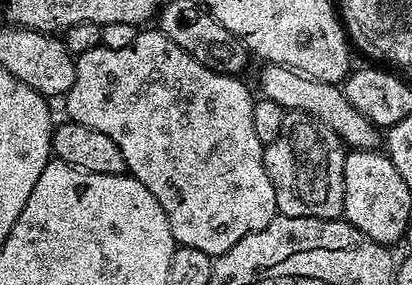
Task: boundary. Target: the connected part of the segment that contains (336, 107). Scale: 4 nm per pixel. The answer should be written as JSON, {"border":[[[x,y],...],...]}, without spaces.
{"border":[[[264,63],[262,67],[259,72],[259,88],[266,99],[277,102],[277,106],[281,106],[287,112],[304,112],[325,122],[325,126],[329,126],[329,130],[336,132],[348,149],[375,150],[380,147],[380,129],[376,128],[373,122],[369,122],[369,118],[365,118],[365,114],[361,114],[361,110],[357,110],[353,102],[349,102],[340,85],[302,76],[300,72],[294,72],[292,68],[280,64]]]}

